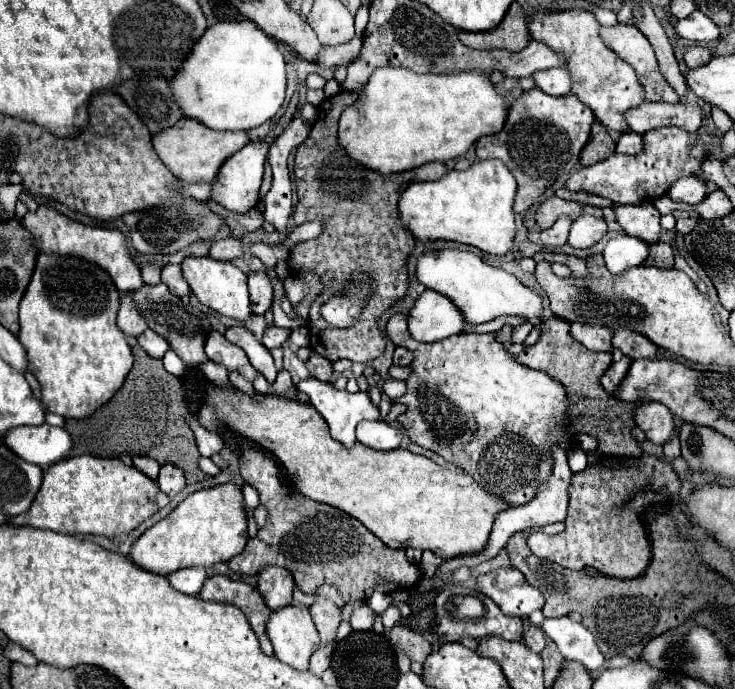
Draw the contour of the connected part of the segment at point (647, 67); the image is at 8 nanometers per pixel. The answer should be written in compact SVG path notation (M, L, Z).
M616 24L612 28L602 26L600 36L604 44L608 44L608 48L612 48L622 60L626 60L636 70L648 100L652 102L680 100L680 96L676 96L676 90L664 80L664 74L656 64L652 46L638 28L628 24Z

